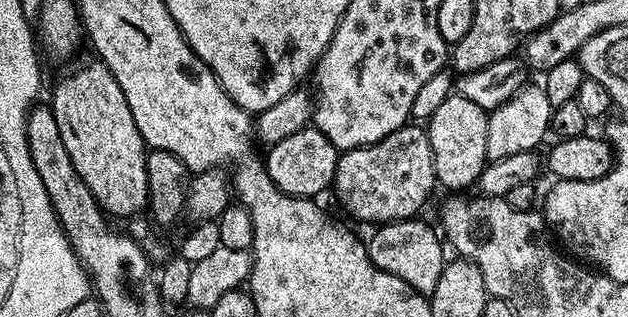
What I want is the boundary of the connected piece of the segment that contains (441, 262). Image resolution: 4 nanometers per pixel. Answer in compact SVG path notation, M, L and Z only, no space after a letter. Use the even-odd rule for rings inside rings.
M422 218L413 219L396 219L394 223L384 223L376 226L375 231L371 235L371 239L366 240L367 252L373 262L381 269L385 269L385 273L393 273L393 277L401 277L401 281L405 281L405 285L409 285L418 295L430 296L433 289L437 285L437 281L441 277L445 266L445 258L443 259L444 240L441 238L440 232L435 231L427 223L422 223Z

